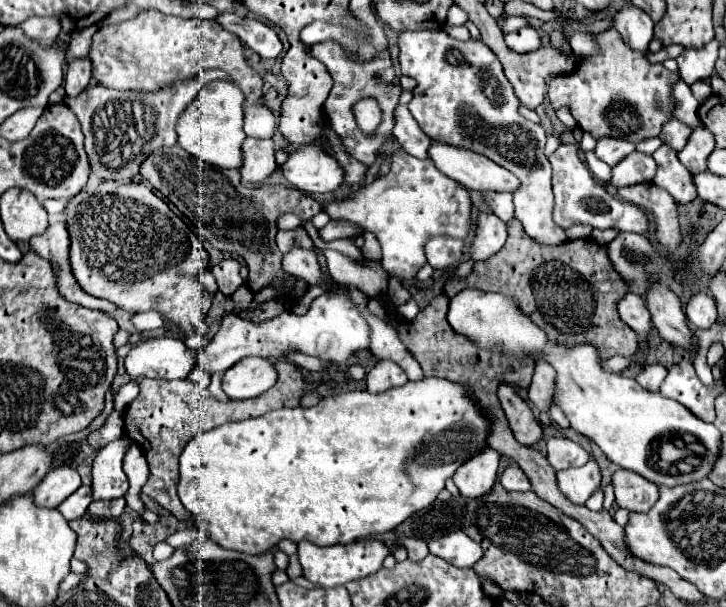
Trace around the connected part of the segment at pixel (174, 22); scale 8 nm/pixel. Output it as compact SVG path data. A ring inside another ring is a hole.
M145 9L129 21L103 25L93 35L89 57L97 83L121 91L159 91L175 81L193 79L207 69L221 69L245 93L249 103L259 101L263 95L263 79L247 63L243 43L215 21L183 19Z

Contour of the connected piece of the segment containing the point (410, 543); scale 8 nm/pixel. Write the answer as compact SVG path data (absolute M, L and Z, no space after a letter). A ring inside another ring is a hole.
M405 539L403 541L407 553L409 553L409 559L411 561L421 561L429 555L429 549L427 549L427 543L421 541L421 539Z

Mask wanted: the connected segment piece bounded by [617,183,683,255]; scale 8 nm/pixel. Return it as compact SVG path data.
M641 183L641 185L631 185L631 187L619 187L617 195L623 201L641 207L643 211L657 215L655 241L659 243L659 247L663 247L663 251L671 251L671 255L677 253L683 239L681 229L679 229L679 219L677 219L679 211L677 211L675 199L671 199L667 191L651 183Z

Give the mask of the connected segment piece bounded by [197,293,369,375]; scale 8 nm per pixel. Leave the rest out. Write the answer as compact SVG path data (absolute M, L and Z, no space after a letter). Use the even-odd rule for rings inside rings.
M323 293L311 303L307 315L303 317L297 317L291 311L287 311L267 323L251 323L233 313L225 315L217 335L201 349L197 357L197 365L205 373L213 375L213 373L227 371L247 355L279 359L293 349L305 355L319 357L321 361L331 361L335 365L345 367L349 359L353 359L351 355L355 351L367 349L367 347L369 347L369 325L359 315L359 309L345 295Z

